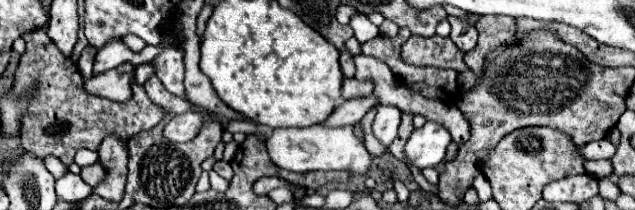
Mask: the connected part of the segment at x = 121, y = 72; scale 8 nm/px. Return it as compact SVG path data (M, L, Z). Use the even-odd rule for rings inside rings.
M122 64L116 70L84 78L84 90L92 96L108 98L114 102L126 102L128 98L132 98L132 88L130 88L132 70L134 70L132 64Z

